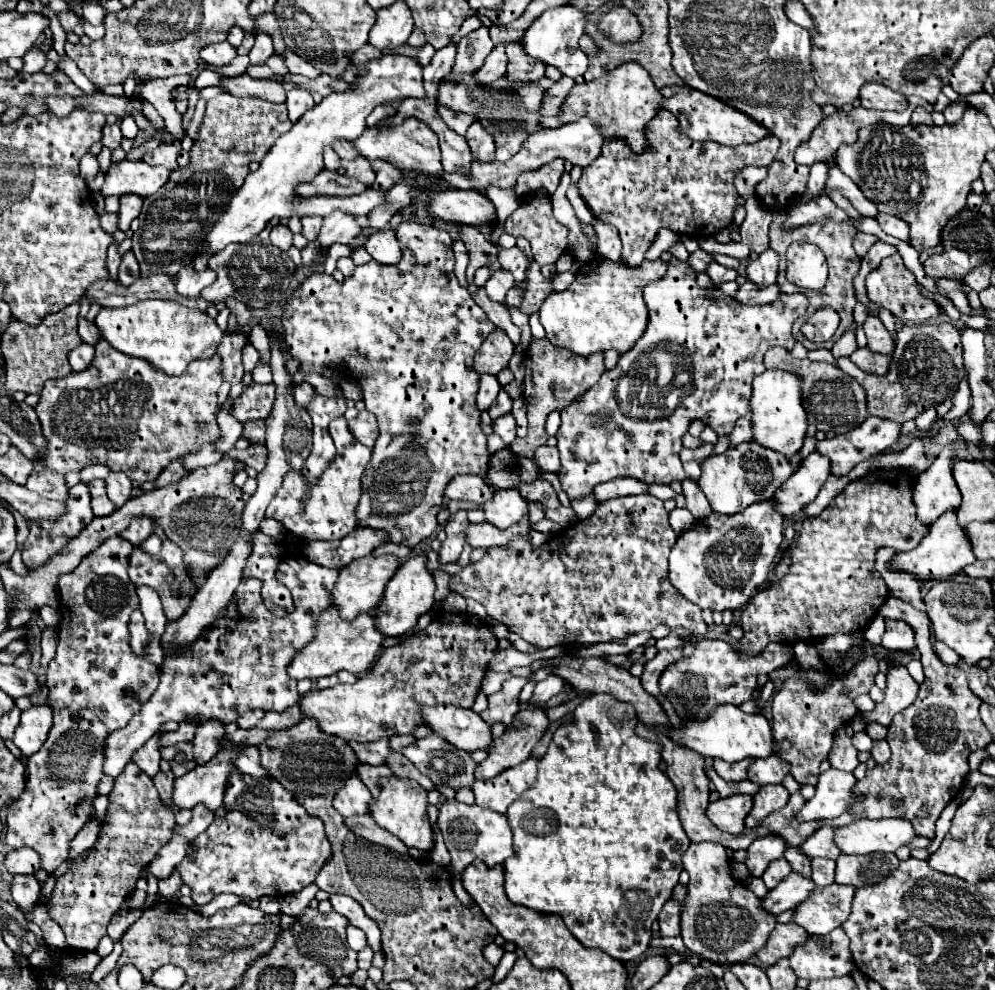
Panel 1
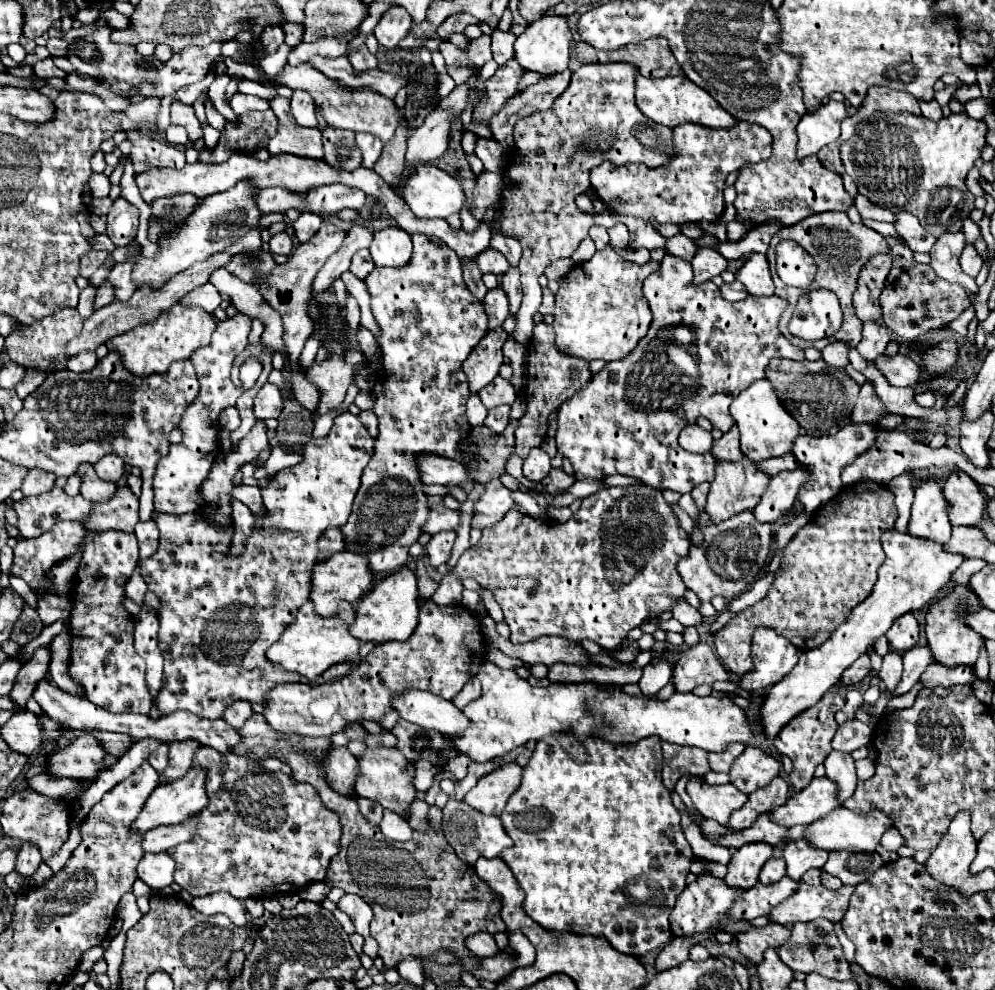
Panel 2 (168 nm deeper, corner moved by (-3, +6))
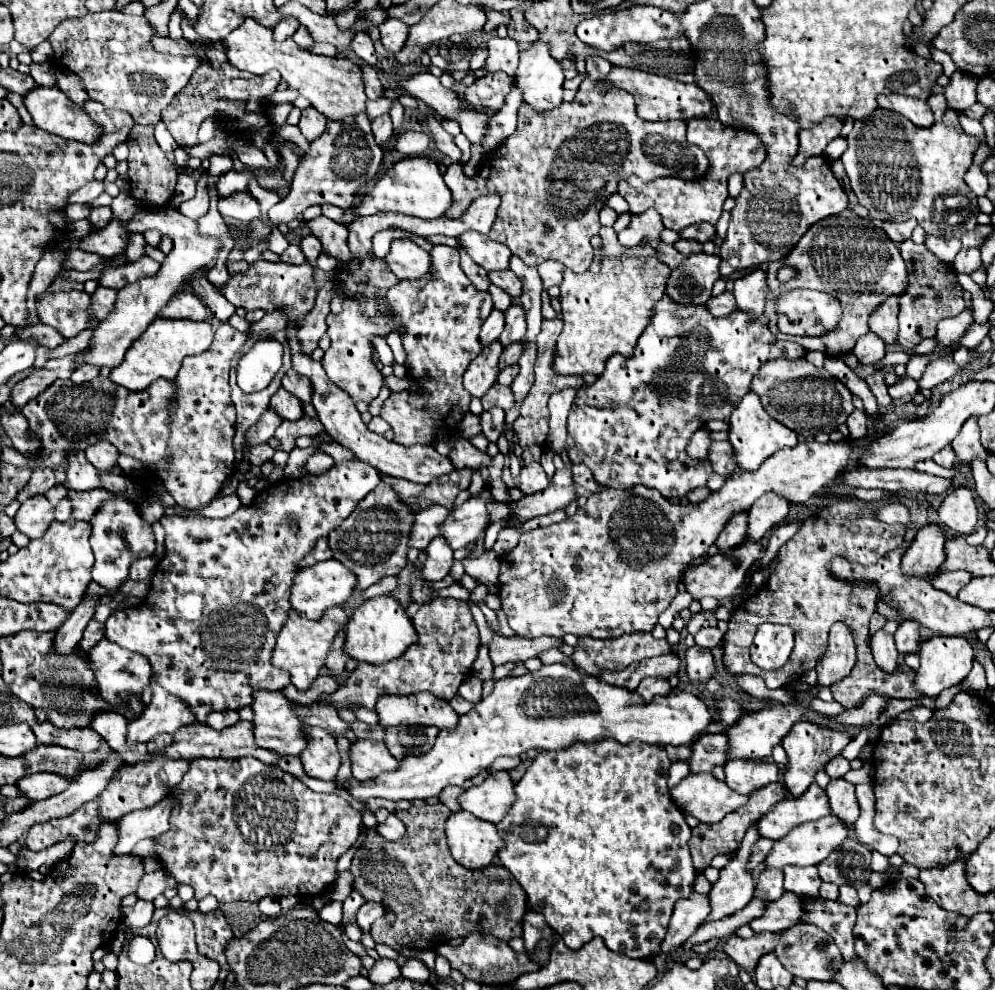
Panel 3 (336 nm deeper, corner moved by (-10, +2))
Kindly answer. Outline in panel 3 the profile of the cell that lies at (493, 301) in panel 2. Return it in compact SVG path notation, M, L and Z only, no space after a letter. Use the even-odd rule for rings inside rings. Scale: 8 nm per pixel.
M494 309L490 313L490 317L482 323L482 331L480 331L480 337L478 337L480 343L482 343L482 347L486 347L492 341L496 341L502 331L504 331L504 313L500 313L498 309Z

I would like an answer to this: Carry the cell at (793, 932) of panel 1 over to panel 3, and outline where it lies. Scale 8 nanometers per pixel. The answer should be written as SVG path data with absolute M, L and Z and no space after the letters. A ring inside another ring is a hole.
M760 933L750 939L740 939L740 937L732 935L732 937L728 937L728 941L724 943L722 949L738 967L752 973L756 967L756 961L762 955L774 951L778 941L780 941L780 935L776 935L776 933Z

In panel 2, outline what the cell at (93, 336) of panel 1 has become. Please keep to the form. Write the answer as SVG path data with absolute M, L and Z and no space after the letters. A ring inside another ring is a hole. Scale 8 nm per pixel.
M89 285L85 291L81 291L81 297L79 297L79 305L77 305L77 311L83 319L89 319L91 313L95 311L93 309L93 299L95 299L95 289Z

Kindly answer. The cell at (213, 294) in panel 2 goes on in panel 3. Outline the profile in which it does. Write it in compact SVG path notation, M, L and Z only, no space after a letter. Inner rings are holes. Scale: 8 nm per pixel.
M182 291L182 293L176 293L170 299L170 303L158 313L158 317L204 321L206 319L206 311L208 311L206 305L192 291Z

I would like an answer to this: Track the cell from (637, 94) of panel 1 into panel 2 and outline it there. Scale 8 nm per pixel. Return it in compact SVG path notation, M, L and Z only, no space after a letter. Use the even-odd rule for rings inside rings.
M591 63L577 69L565 93L557 97L549 111L533 113L515 125L515 149L521 149L517 165L509 161L503 169L505 189L501 197L501 229L517 237L523 247L519 261L523 301L517 313L517 327L513 337L527 343L533 335L533 315L541 305L541 285L537 279L545 267L555 259L571 257L579 243L587 237L591 225L610 228L617 223L629 227L635 249L665 249L663 237L651 223L633 215L619 215L613 211L601 214L577 211L573 185L581 185L581 193L589 187L589 169L609 159L613 163L645 163L647 167L661 167L673 157L671 129L649 121L635 103L635 77L639 69L629 63Z

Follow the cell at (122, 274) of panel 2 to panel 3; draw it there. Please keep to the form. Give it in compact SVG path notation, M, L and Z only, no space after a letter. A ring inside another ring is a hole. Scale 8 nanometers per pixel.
M98 287L92 295L90 295L90 309L88 315L90 319L98 319L100 317L108 317L108 309L112 309L114 301L116 301L116 289L110 287Z

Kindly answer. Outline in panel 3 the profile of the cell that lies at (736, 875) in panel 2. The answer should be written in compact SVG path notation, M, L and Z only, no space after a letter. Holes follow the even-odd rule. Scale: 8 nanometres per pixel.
M750 825L750 829L746 831L746 837L738 849L738 855L720 871L720 879L712 885L712 889L708 893L712 911L706 921L724 919L724 917L736 913L738 909L744 909L744 905L748 905L748 901L752 901L754 881L752 881L752 875L744 867L748 863L750 849L758 839L760 839L760 835L758 835L756 825Z

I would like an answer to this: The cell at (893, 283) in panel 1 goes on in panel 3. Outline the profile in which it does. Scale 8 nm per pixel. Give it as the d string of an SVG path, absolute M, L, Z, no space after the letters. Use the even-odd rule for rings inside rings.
M906 239L900 245L900 253L908 267L908 293L900 297L898 345L904 353L912 353L912 349L920 345L922 339L936 335L936 325L940 319L960 315L966 305L962 299L962 287L956 279L956 273L932 251L928 251L926 245L916 245L912 239Z

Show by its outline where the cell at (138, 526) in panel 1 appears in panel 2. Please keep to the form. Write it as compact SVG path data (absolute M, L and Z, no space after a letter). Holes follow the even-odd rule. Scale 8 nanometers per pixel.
M123 485L117 489L117 497L105 505L93 505L91 515L83 521L85 529L97 531L123 531L133 533L133 527L139 523L139 497Z

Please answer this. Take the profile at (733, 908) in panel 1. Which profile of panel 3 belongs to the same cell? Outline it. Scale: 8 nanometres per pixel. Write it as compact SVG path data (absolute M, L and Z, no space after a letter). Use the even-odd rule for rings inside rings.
M692 895L686 897L684 901L678 901L668 923L668 933L660 943L660 951L668 953L680 947L706 921L708 913L710 913L710 905L706 895Z

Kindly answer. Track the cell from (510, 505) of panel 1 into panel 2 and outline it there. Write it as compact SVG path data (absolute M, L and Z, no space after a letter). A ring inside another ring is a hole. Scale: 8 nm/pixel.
M499 479L489 481L485 485L485 493L481 495L481 499L477 501L477 505L473 509L473 523L471 525L477 529L497 525L499 521L503 521L505 513L513 505L515 505L515 501L511 497L511 489L507 489Z

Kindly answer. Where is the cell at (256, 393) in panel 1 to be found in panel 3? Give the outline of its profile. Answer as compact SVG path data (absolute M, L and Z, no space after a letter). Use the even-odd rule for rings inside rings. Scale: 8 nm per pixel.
M280 387L272 399L270 399L270 407L276 409L276 413L280 413L282 419L288 419L288 421L296 421L304 415L304 405L298 397L294 397L292 393L288 393L284 387Z

